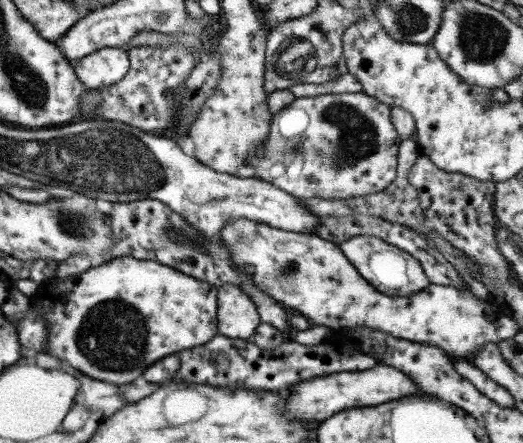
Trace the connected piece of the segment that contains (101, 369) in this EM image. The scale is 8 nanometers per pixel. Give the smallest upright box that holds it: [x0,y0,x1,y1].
[29,256,217,384]

